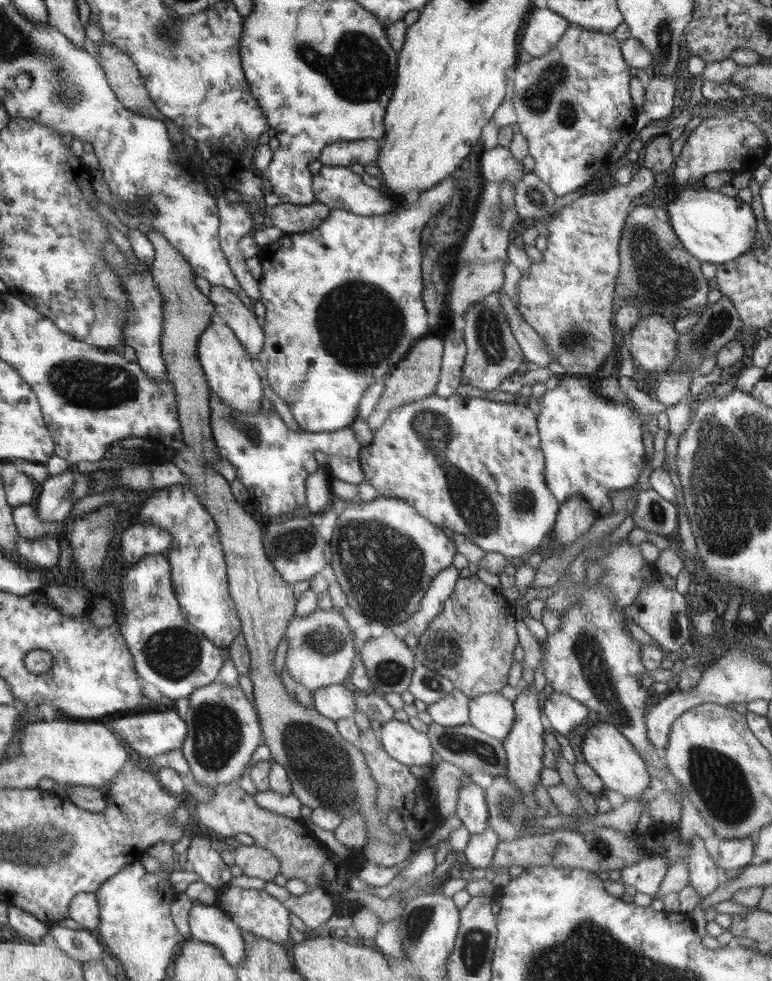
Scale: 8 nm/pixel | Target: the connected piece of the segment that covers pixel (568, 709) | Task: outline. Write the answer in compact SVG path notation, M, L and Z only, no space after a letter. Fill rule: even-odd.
M553 691L543 706L545 722L564 736L578 724L582 724L588 712L587 706L564 693Z

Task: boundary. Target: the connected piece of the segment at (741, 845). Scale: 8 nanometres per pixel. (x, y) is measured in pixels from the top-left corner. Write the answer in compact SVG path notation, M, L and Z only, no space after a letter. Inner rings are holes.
M756 836L753 838L721 839L720 848L716 854L715 861L722 870L736 870L747 864L756 864L754 844Z

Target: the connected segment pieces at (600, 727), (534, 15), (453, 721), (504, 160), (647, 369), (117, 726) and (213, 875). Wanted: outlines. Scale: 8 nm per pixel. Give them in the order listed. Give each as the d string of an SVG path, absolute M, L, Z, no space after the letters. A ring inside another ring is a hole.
M600 719L586 732L581 744L585 762L594 769L602 780L606 792L618 793L627 799L639 799L646 787L649 787L651 776L646 770L646 761L637 748L614 726Z
M532 6L522 25L521 45L532 57L546 54L561 39L569 22L557 12Z
M454 689L438 702L427 706L434 723L442 726L458 726L469 722L470 697L460 689Z
M506 147L491 148L482 156L482 178L488 182L508 181L515 188L521 174L526 172L522 159L514 158Z
M650 314L638 320L626 338L630 355L638 362L639 372L659 374L670 368L674 358L678 356L676 339L678 335L674 322L658 314Z
M174 710L148 712L124 716L112 722L111 727L134 752L144 758L180 750L188 727Z
M193 835L186 855L189 868L196 872L200 876L200 880L206 884L218 888L232 878L230 868L224 864L220 854L210 848L208 838Z

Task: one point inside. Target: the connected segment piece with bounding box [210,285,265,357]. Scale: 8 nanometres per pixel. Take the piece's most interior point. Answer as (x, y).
(238, 316)

